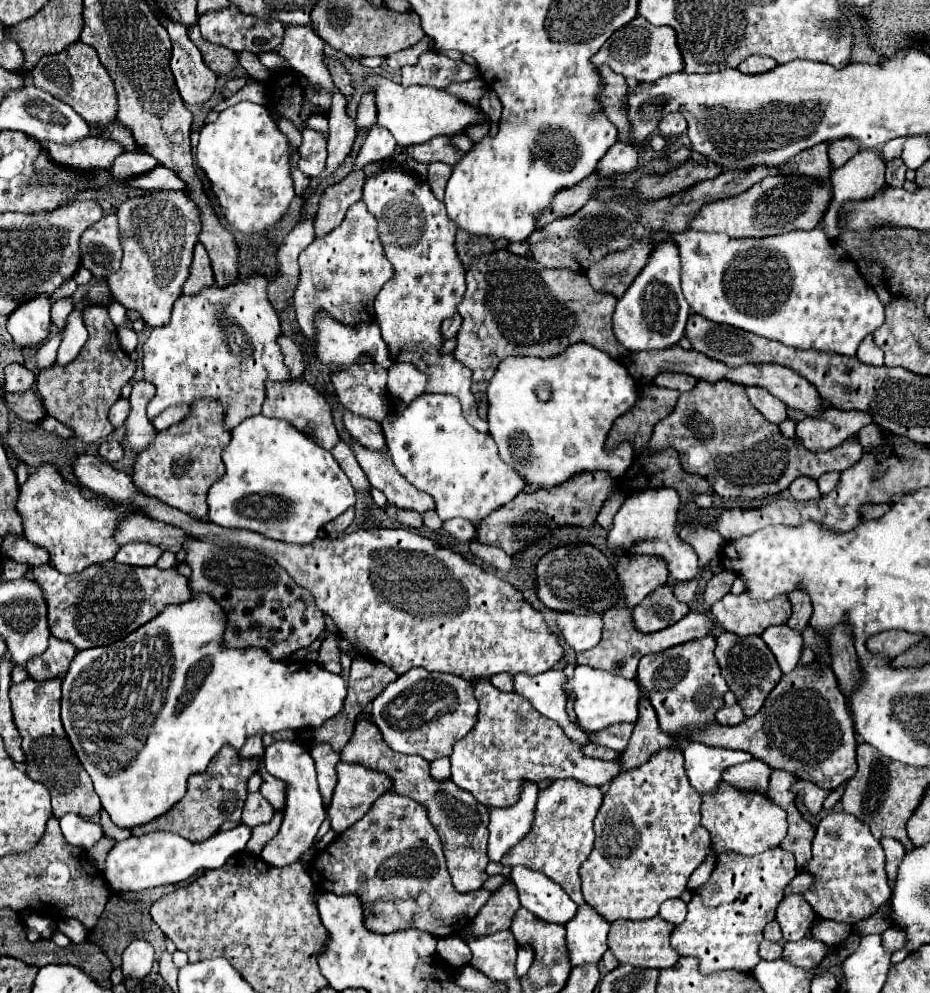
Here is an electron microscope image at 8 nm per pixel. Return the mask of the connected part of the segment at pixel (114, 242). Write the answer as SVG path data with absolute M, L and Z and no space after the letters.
M106 215L80 235L82 265L94 277L108 277L120 267L120 239L116 215Z

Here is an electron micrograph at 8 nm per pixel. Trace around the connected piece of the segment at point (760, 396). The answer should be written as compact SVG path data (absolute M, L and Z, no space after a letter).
M746 387L746 395L750 399L750 403L772 423L780 423L786 417L786 405L776 399L772 393L768 393L768 389L764 387Z

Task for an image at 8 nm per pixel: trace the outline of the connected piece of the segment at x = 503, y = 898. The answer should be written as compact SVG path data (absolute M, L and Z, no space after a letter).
M504 885L496 889L484 909L470 923L470 933L490 935L496 931L510 929L514 913L520 909L518 891L514 885Z

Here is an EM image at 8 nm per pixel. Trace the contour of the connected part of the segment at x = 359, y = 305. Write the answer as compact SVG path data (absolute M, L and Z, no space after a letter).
M364 201L354 203L344 221L326 237L318 237L314 239L312 245L308 245L300 257L300 281L294 293L294 311L296 311L296 319L298 325L302 329L302 333L306 337L314 335L314 311L316 309L326 309L332 317L336 317L340 323L346 325L354 325L360 321L372 321L374 319L374 297L378 295L378 291L382 289L382 285L394 275L392 263L384 257L378 233L376 233L376 219L368 213Z

